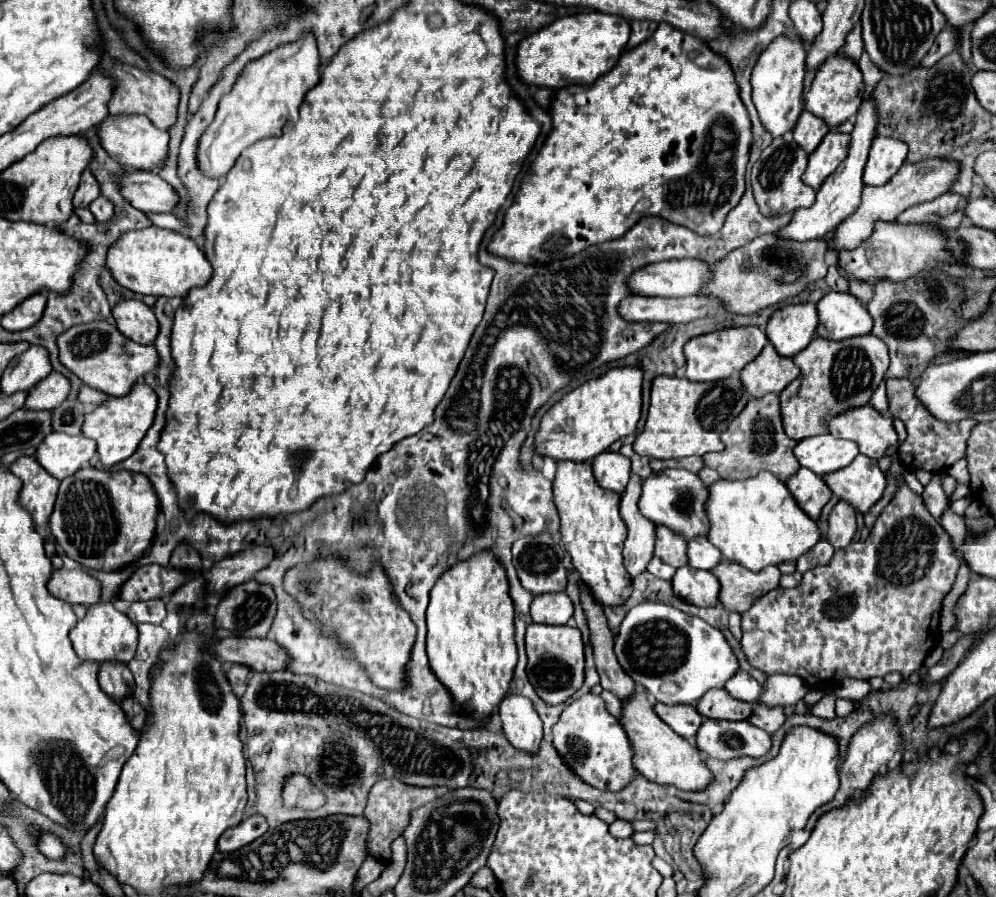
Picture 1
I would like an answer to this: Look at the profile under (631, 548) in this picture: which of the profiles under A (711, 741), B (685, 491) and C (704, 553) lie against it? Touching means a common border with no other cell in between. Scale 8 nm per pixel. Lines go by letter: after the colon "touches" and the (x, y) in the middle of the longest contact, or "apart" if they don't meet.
A: apart
B: touches (639, 509)
C: apart

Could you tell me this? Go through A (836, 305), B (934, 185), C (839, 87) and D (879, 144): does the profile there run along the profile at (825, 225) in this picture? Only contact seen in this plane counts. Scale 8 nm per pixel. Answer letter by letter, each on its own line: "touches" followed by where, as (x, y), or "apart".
A: apart
B: touches (855, 211)
C: touches (859, 105)
D: touches (866, 160)

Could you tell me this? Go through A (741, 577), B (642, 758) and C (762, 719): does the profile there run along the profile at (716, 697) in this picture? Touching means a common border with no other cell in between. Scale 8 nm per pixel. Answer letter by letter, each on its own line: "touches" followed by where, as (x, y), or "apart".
A: apart
B: apart
C: touches (751, 712)

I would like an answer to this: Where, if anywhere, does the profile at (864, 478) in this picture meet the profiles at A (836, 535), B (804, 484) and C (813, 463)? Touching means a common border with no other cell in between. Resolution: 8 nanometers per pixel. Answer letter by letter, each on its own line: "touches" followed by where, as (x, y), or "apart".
A: touches (848, 502)
B: touches (826, 484)
C: touches (840, 468)

